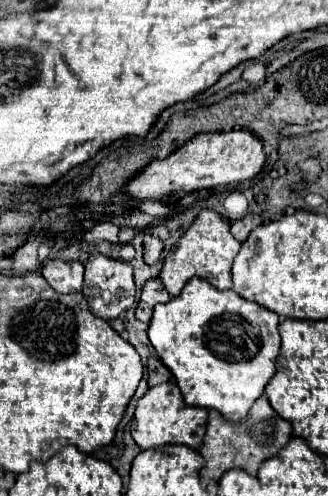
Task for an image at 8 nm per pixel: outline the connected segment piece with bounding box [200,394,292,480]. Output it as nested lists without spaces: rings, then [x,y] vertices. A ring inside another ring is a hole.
[[[262,394],[254,402],[246,420],[242,420],[242,422],[228,422],[220,416],[220,412],[210,410],[208,430],[206,430],[206,436],[204,436],[204,444],[200,448],[200,454],[206,460],[200,476],[210,478],[210,480],[220,480],[222,474],[232,470],[232,468],[242,468],[248,474],[256,476],[260,462],[276,456],[276,452],[280,452],[280,448],[290,438],[292,438],[292,424],[288,424],[284,418],[280,418],[274,412],[266,394]],[[262,450],[264,450],[264,454],[262,454]]]

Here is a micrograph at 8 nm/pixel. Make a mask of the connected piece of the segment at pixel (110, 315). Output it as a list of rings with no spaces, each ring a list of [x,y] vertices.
[[[90,254],[88,260],[84,262],[84,288],[82,294],[88,300],[90,312],[102,320],[114,320],[118,318],[132,302],[134,302],[134,276],[132,276],[132,266],[122,260],[108,258],[104,254]]]

